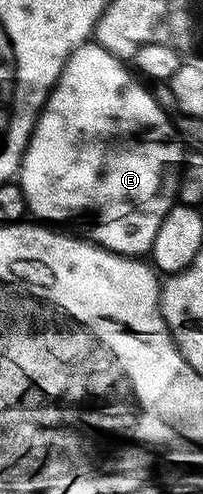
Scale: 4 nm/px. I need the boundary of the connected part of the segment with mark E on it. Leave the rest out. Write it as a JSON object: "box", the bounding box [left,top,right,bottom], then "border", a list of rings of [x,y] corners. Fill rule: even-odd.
{"box":[17,44,185,255],"border":[[[91,44],[78,46],[65,63],[63,74],[35,122],[23,162],[19,164],[17,184],[28,210],[39,216],[36,218],[59,223],[55,221],[76,217],[95,225],[94,240],[104,249],[120,255],[147,255],[167,212],[176,204],[185,149],[179,146],[170,119],[142,85],[144,82],[105,46]]]}

